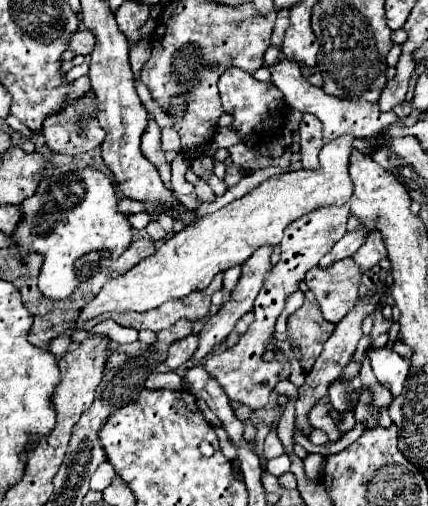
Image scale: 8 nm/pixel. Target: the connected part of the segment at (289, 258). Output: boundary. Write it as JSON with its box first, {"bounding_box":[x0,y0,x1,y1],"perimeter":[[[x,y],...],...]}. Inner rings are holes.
{"bounding_box":[205,204,349,410],"perimeter":[[[349,204],[327,206],[327,208],[317,208],[315,212],[309,212],[307,216],[291,222],[285,228],[285,236],[279,246],[281,258],[267,274],[265,284],[253,306],[255,320],[251,322],[249,330],[243,334],[243,338],[235,346],[209,356],[205,362],[205,370],[221,384],[221,388],[227,392],[229,400],[239,400],[241,404],[249,406],[251,410],[263,408],[269,402],[269,394],[273,392],[275,384],[279,380],[289,378],[289,374],[291,374],[289,358],[285,358],[283,362],[279,362],[279,360],[265,362],[263,354],[269,350],[269,344],[275,334],[275,322],[285,308],[285,300],[293,292],[299,290],[299,282],[303,282],[303,276],[311,268],[315,268],[319,264],[319,260],[333,248],[335,240],[339,240],[339,236],[343,236],[343,232],[347,232],[347,218],[349,218]]]}

